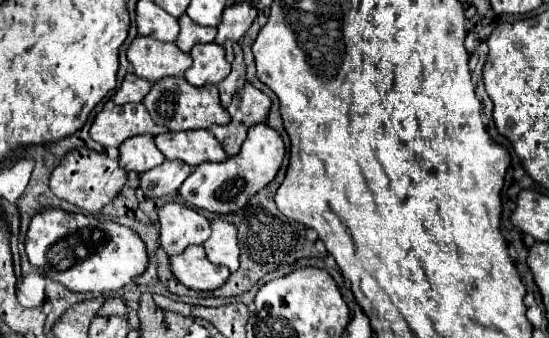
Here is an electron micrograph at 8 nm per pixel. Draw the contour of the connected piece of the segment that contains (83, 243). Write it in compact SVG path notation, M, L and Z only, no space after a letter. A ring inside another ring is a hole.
M59 208L41 210L33 216L25 240L25 250L31 266L35 266L45 278L57 280L75 292L119 292L123 286L141 276L149 266L145 242L135 230L111 220L99 220L91 214L71 214Z

